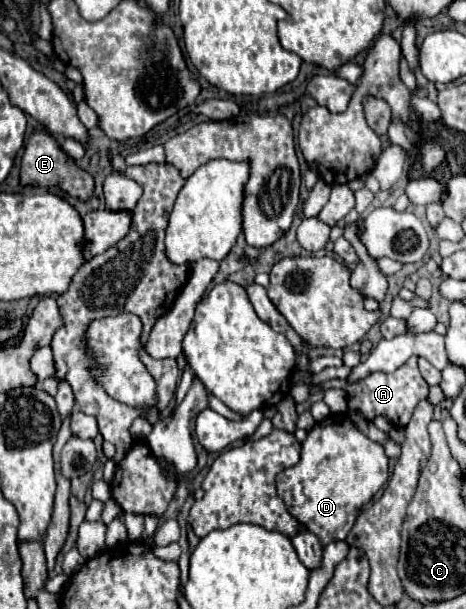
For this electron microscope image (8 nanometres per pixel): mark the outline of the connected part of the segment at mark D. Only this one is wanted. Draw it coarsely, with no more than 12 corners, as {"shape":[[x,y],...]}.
{"shape":[[330,414],[278,474],[322,546],[388,480],[384,446]]}

